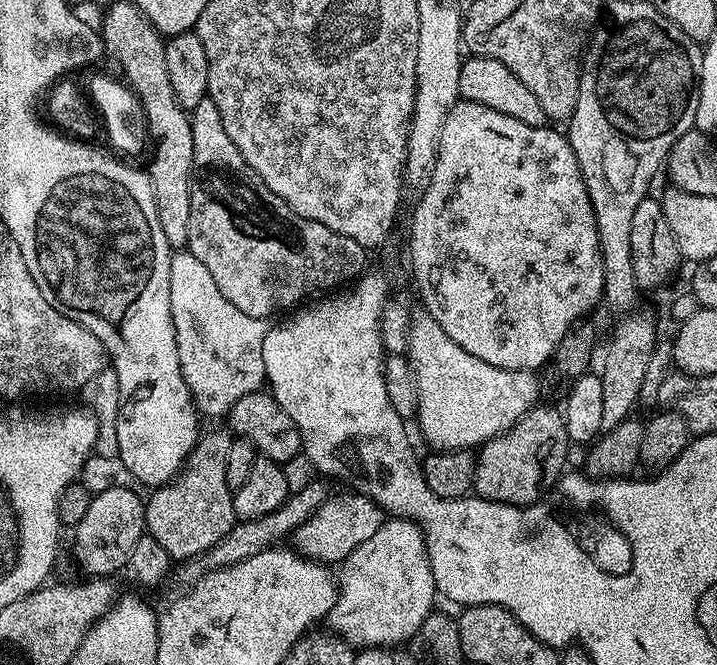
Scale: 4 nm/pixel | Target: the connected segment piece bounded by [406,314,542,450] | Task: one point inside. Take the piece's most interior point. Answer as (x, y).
(463, 402)

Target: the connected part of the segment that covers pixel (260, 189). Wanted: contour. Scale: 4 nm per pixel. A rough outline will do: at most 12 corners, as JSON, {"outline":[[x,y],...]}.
{"outline":[[191,108],[187,251],[272,318],[365,271]]}

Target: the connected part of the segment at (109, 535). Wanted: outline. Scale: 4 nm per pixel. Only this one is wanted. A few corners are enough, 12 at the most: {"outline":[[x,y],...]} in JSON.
{"outline":[[133,488],[91,497],[74,554],[94,578],[127,565],[145,535]]}

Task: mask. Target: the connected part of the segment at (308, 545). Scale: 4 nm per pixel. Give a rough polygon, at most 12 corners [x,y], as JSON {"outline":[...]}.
{"outline":[[355,490],[329,495],[292,533],[295,551],[339,565],[386,513]]}

